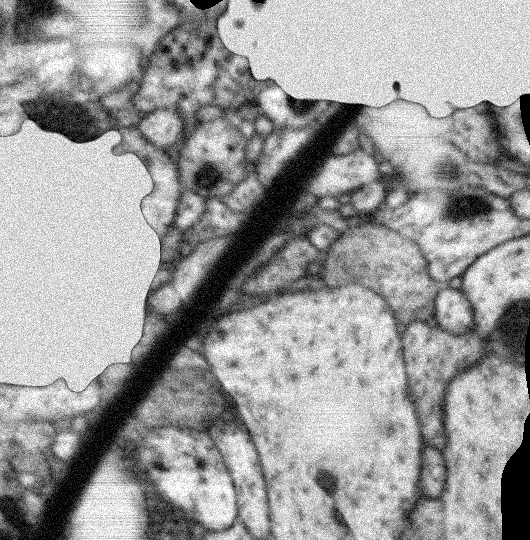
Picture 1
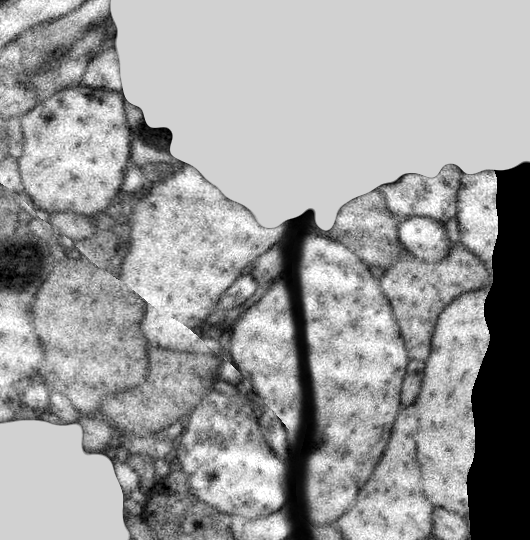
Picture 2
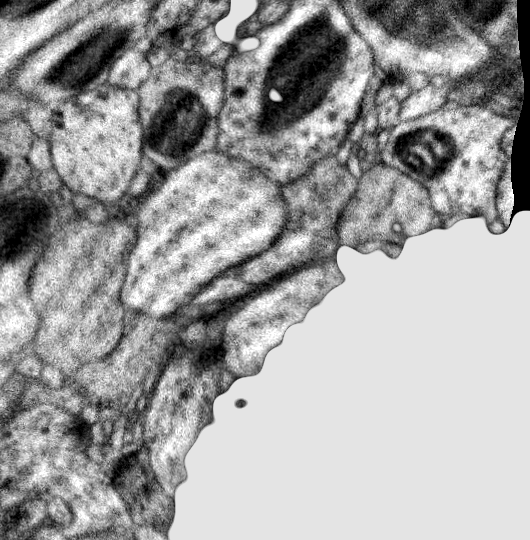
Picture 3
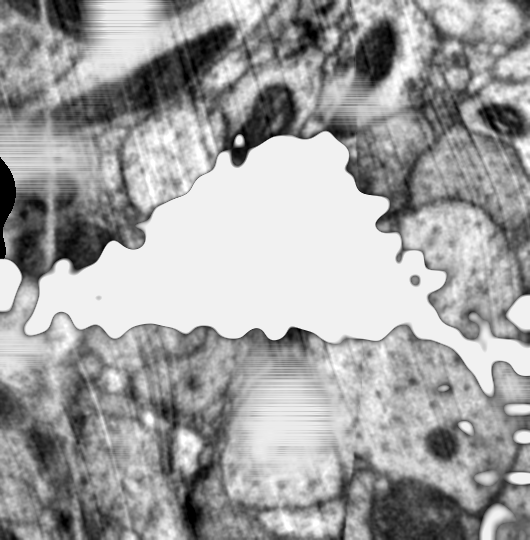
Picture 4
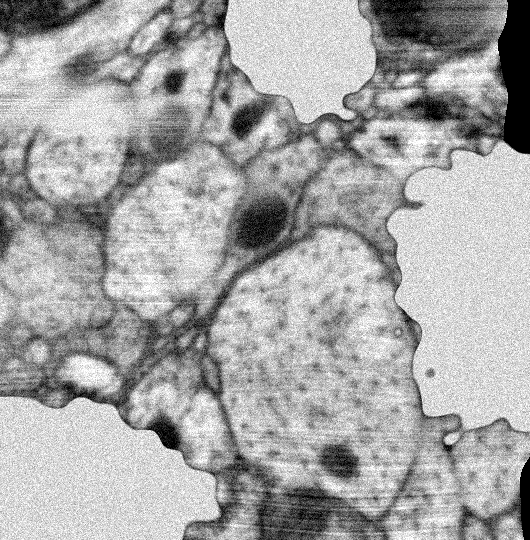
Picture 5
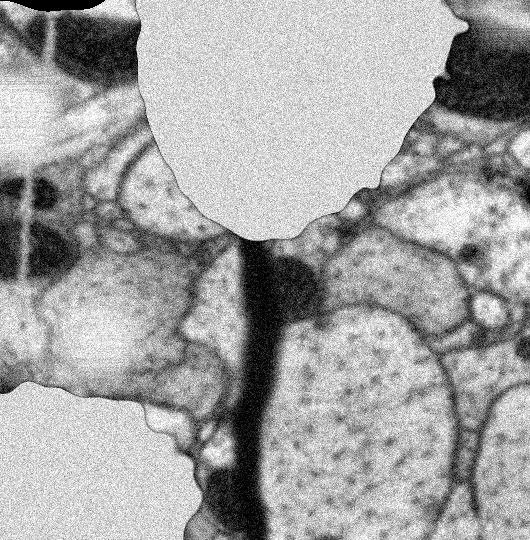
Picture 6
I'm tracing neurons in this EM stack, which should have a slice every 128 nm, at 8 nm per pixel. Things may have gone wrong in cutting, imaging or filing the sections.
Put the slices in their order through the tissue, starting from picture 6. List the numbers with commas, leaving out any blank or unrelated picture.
6, 5, 4, 3, 2, 1

